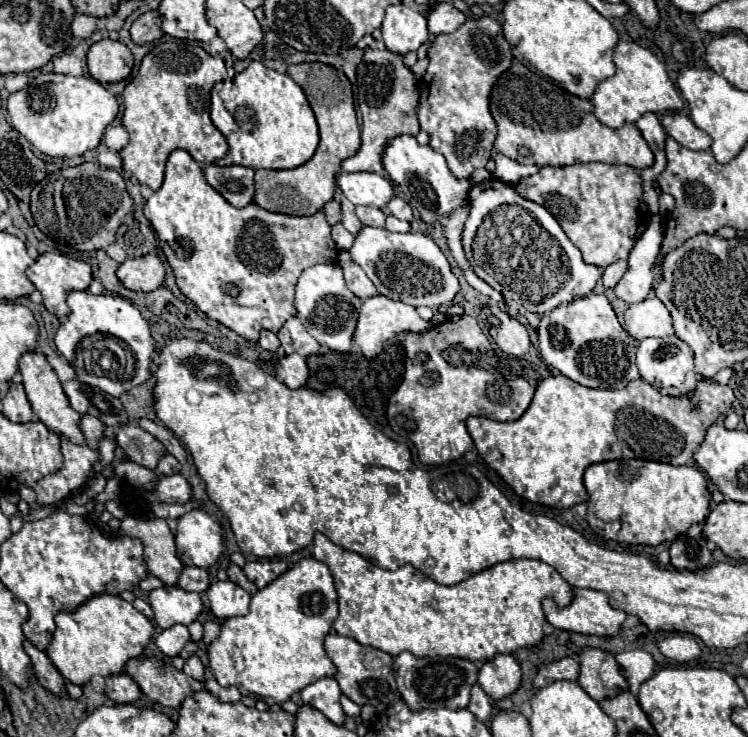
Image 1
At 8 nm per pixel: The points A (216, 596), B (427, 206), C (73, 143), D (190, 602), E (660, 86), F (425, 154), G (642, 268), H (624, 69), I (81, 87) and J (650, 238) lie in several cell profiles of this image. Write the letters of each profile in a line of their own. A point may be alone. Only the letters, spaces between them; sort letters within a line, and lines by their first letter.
A
B F
C I
D
E H
G J

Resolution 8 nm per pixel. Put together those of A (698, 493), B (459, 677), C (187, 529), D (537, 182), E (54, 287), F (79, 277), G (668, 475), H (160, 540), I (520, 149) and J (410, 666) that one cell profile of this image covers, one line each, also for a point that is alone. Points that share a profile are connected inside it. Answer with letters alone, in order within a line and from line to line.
A G
B J
C
D
E F
H
I

